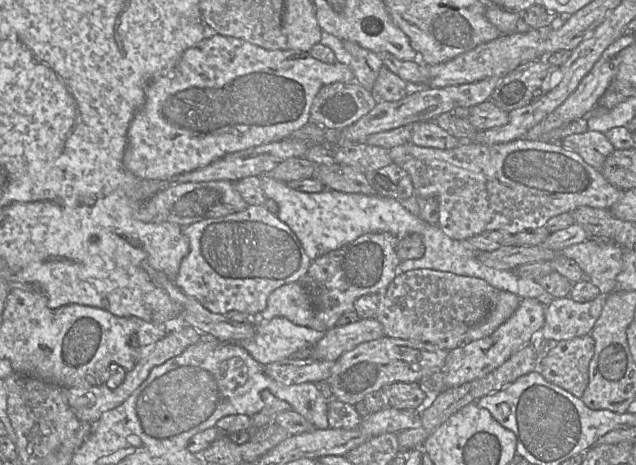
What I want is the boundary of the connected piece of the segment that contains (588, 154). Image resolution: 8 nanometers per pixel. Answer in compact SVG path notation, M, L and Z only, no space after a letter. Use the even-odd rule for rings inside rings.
M589 131L572 134L561 141L565 149L577 153L587 164L600 170L606 158L615 150L604 133Z

